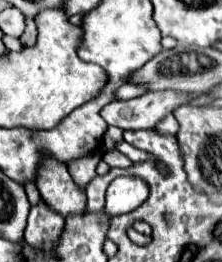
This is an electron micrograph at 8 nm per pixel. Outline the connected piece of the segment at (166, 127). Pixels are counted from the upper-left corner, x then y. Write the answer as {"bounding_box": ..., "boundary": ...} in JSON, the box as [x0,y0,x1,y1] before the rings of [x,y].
{"bounding_box":[155,115,179,135],"boundary":[[[169,115],[155,129],[161,129],[161,133],[165,133],[165,135],[175,135],[179,131],[179,123],[173,119],[173,115]]]}

